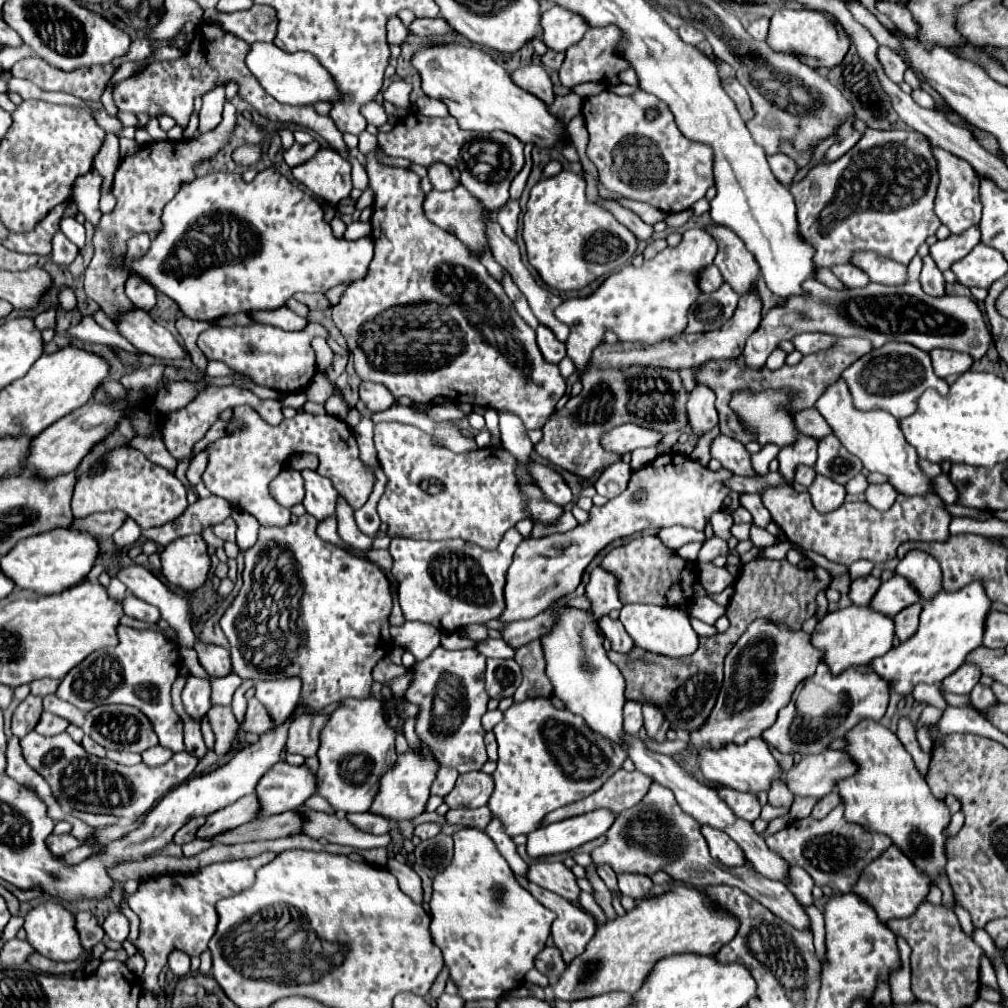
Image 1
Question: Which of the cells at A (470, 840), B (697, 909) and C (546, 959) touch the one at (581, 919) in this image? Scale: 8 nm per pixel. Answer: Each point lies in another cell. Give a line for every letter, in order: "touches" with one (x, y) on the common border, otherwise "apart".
A: touches (538, 901)
B: touches (585, 946)
C: touches (561, 953)

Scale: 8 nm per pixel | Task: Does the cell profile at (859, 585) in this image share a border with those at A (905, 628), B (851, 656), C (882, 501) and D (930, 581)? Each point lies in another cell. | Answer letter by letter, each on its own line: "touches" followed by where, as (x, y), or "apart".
A: apart
B: touches (861, 606)
C: apart
D: apart

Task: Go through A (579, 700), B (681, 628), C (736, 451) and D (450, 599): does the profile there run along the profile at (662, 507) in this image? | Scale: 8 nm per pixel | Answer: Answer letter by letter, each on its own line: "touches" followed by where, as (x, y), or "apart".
A: touches (557, 599)
B: apart
C: touches (728, 470)
D: touches (505, 578)

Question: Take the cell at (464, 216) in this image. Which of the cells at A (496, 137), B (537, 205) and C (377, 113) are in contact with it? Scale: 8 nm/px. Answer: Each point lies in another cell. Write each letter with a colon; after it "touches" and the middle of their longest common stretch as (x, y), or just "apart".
A: touches (474, 196)
B: apart
C: apart

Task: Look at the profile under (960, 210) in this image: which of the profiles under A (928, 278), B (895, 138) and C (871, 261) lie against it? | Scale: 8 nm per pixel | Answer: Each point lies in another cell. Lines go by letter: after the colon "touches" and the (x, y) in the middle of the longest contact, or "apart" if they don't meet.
A: apart
B: touches (937, 185)
C: apart

